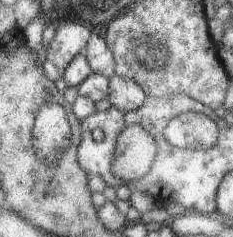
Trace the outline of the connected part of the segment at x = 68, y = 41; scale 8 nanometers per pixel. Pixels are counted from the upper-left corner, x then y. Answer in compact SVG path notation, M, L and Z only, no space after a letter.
M63 21L56 26L56 33L48 45L45 61L42 63L44 74L53 83L63 77L67 65L82 51L94 32L90 26L75 21Z

